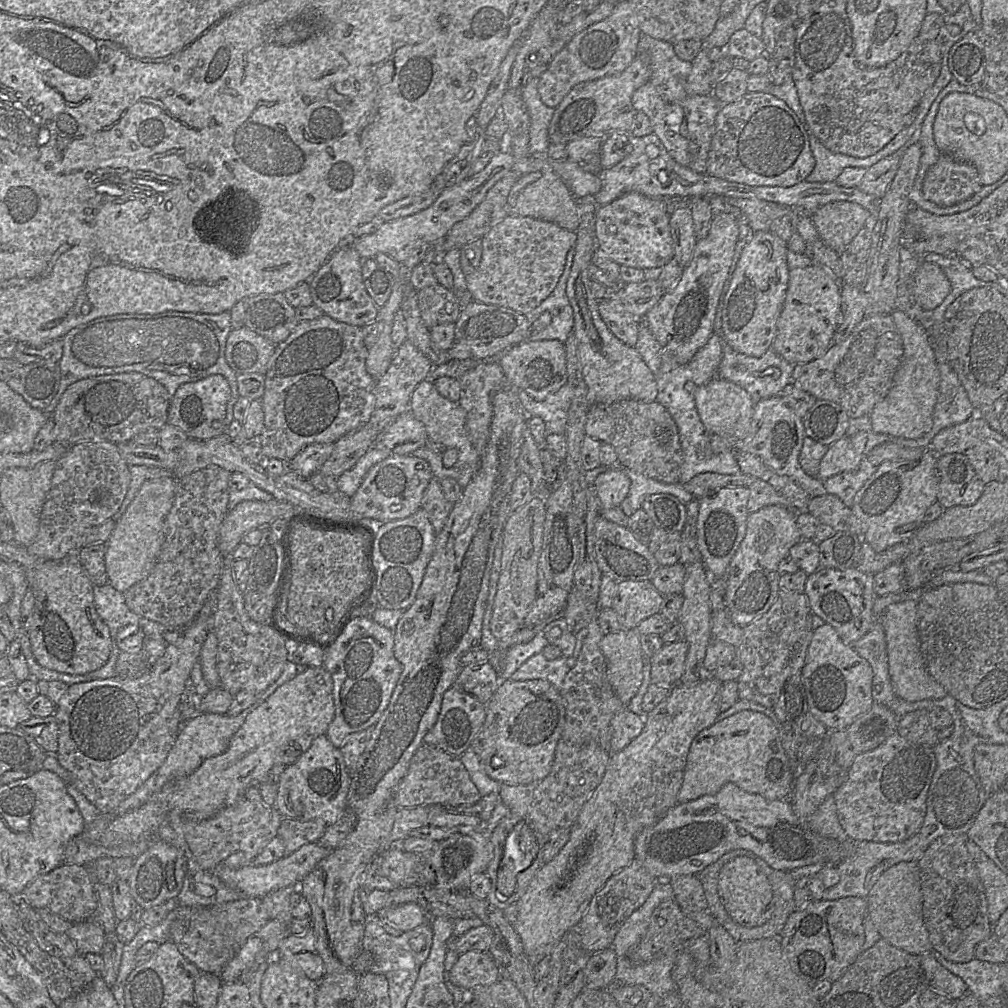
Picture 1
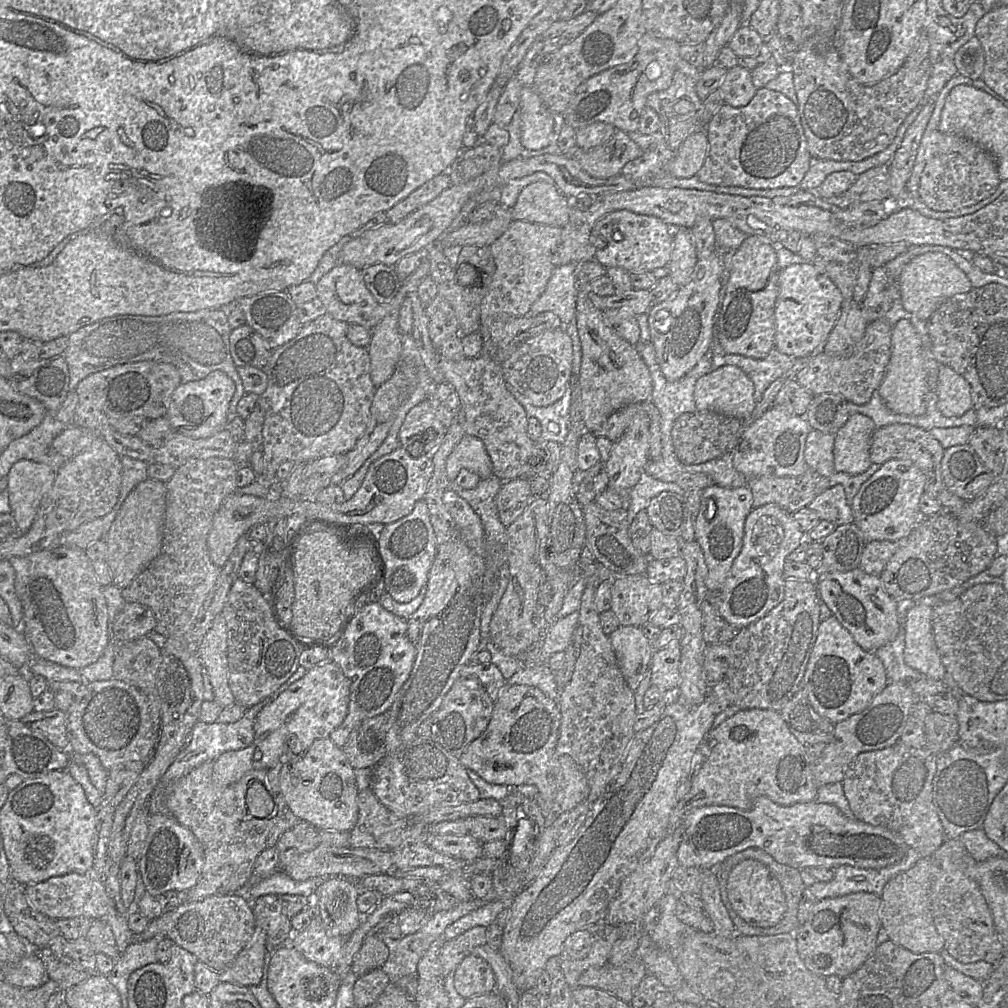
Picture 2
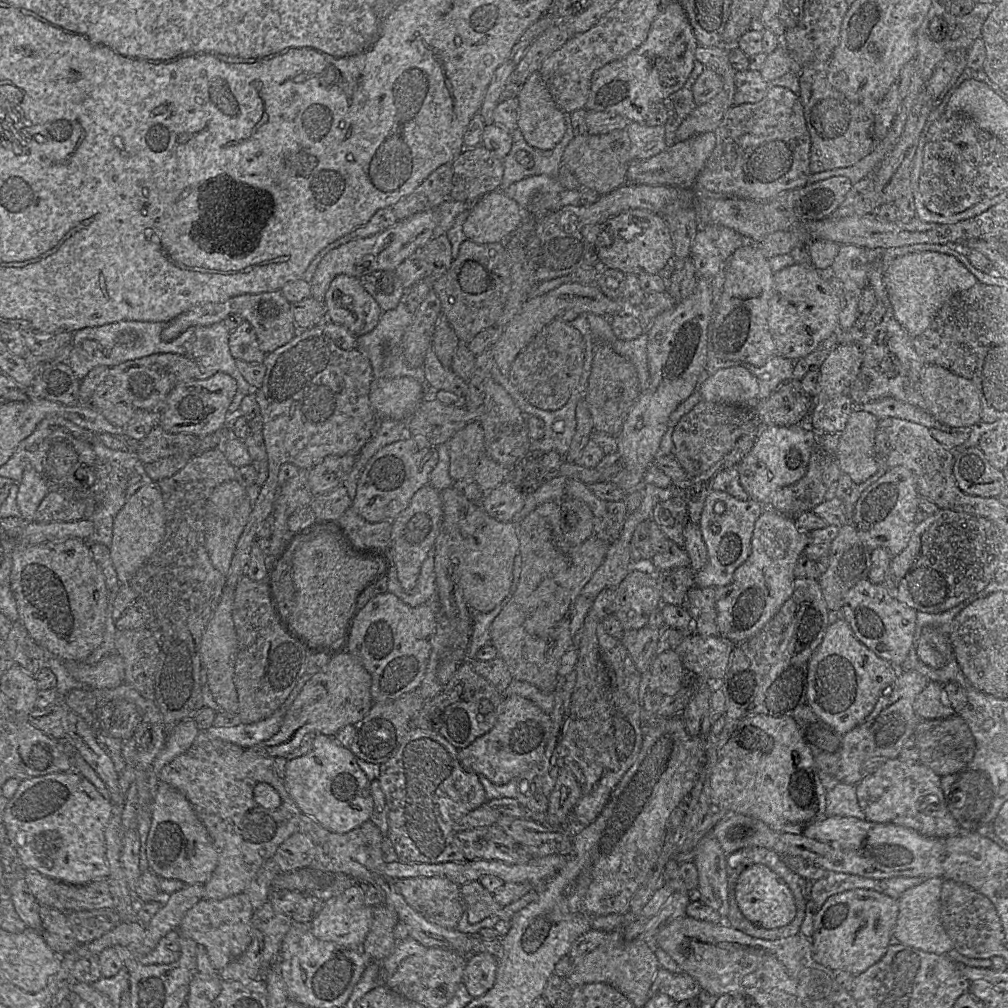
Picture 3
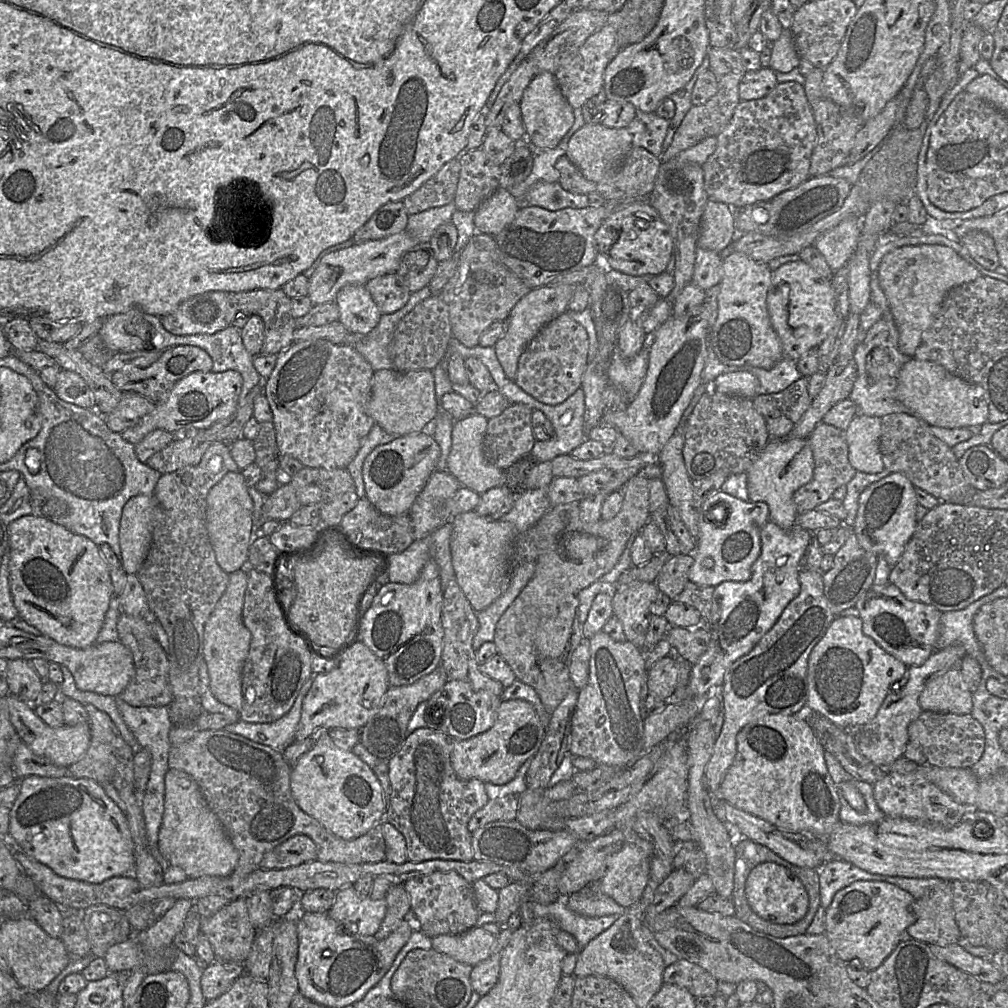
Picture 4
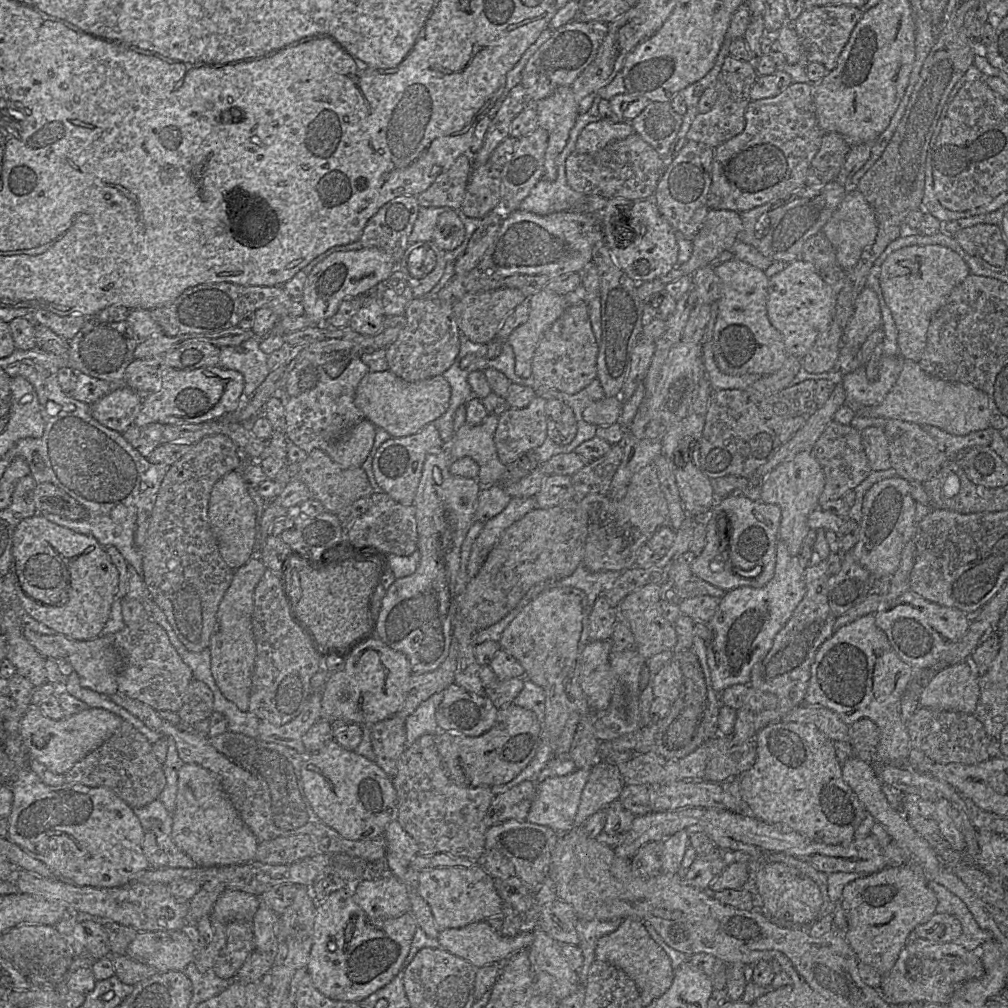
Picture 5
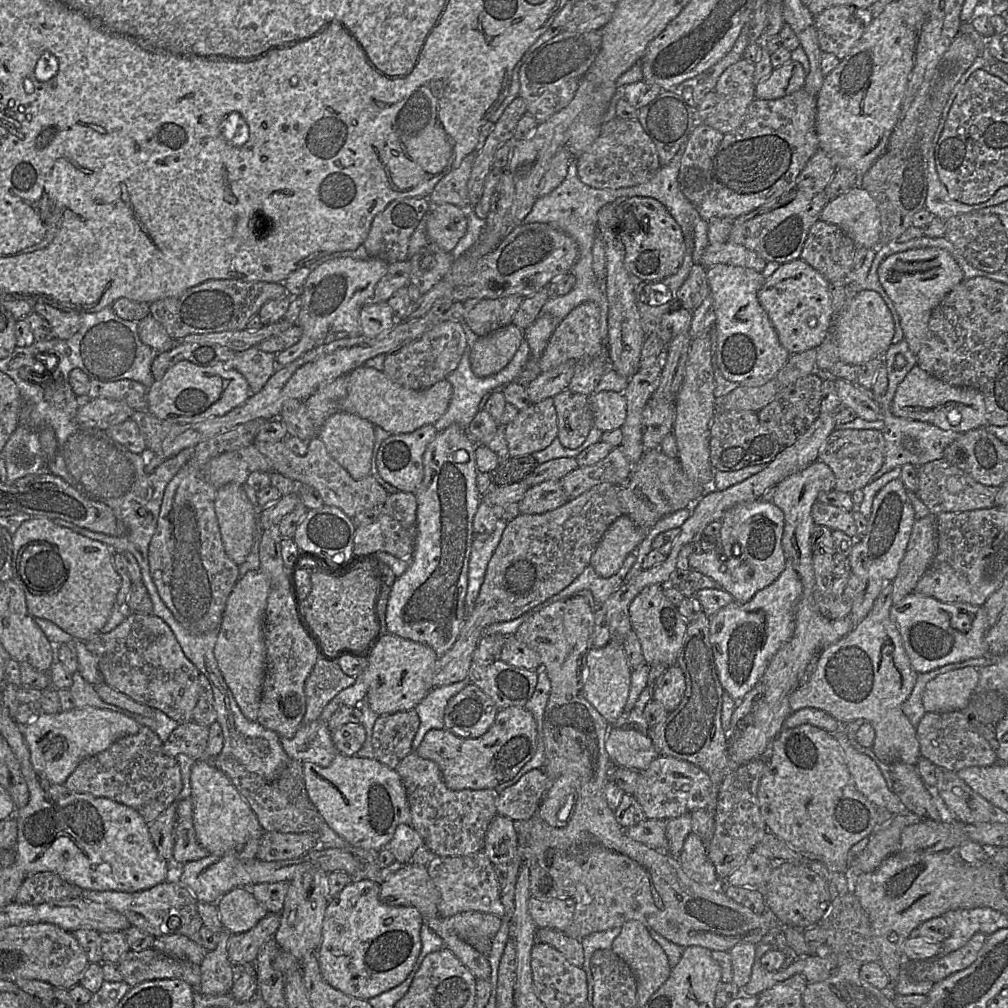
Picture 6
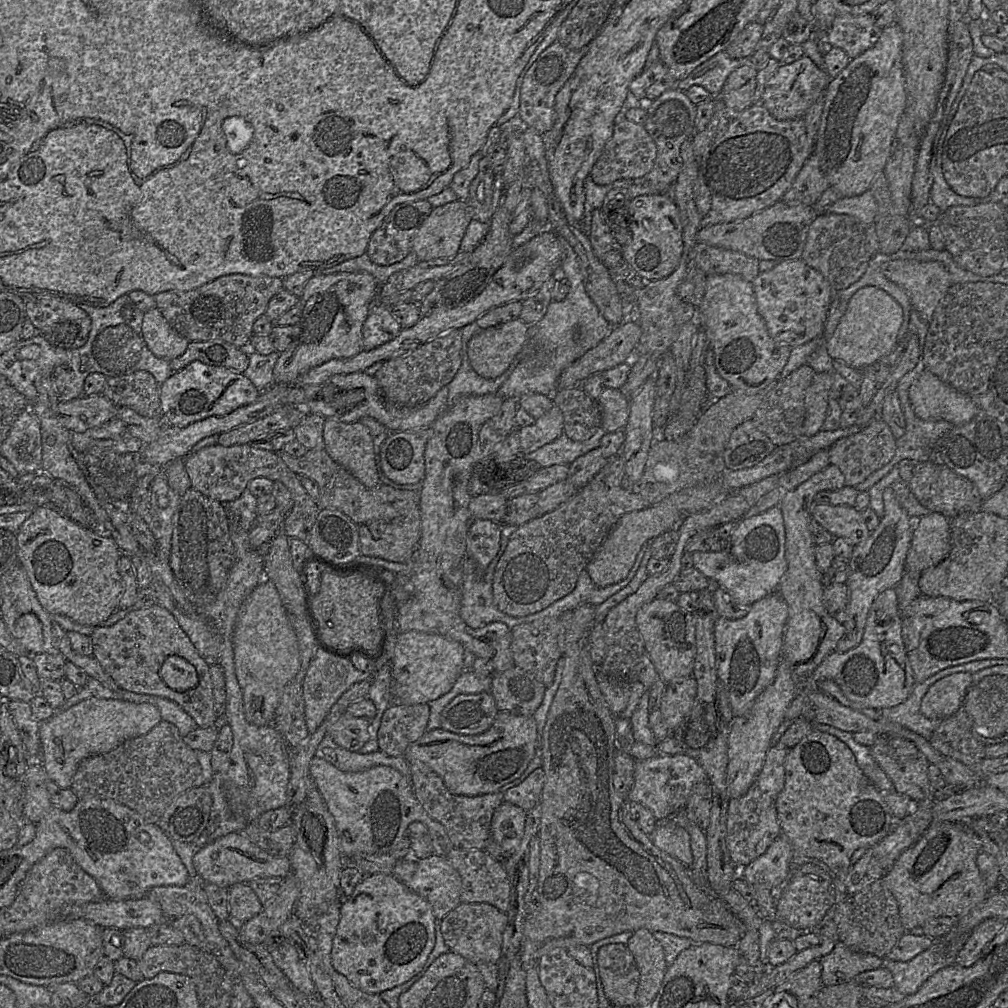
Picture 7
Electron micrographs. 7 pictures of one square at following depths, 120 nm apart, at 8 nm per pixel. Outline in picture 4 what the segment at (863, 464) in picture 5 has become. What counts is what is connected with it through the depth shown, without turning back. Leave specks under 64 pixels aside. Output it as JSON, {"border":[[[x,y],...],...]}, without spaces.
{"border":[[[820,422],[808,437],[808,440],[813,454],[814,472],[812,479],[797,489],[793,495],[798,514],[813,510],[819,504],[829,500],[836,489],[846,486],[857,473],[848,459],[846,431]]]}

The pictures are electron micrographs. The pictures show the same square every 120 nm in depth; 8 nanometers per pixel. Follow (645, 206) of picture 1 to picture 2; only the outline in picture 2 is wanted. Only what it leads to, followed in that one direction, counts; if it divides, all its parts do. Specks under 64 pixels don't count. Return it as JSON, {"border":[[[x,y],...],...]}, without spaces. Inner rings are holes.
{"border":[[[625,209],[616,210],[604,215],[596,222],[591,233],[592,236],[596,236],[605,241],[605,246],[597,248],[594,257],[594,259],[605,268],[620,267],[627,272],[652,271],[656,268],[667,266],[673,251],[672,227],[658,217],[637,214]],[[615,230],[618,230],[623,234],[623,238],[620,241],[614,239]]]}

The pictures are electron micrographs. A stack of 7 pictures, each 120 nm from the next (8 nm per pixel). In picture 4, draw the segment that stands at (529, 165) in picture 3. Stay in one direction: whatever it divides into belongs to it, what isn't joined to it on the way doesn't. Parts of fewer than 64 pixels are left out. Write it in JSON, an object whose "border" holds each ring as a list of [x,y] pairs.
{"border":[[[580,108],[574,109],[574,118],[573,125],[554,148],[539,148],[523,139],[523,142],[529,144],[534,162],[530,175],[520,184],[508,189],[514,198],[522,202],[529,188],[538,181],[548,183],[559,181],[560,173],[555,168],[556,161],[565,154],[571,136],[585,124]]]}

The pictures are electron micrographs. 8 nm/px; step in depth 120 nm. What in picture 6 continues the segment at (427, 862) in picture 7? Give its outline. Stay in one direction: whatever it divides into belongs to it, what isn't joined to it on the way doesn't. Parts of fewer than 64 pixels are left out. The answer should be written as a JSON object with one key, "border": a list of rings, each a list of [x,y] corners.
{"border":[[[403,865],[380,883],[379,897],[387,905],[416,908],[424,921],[438,916],[440,895],[426,866]]]}

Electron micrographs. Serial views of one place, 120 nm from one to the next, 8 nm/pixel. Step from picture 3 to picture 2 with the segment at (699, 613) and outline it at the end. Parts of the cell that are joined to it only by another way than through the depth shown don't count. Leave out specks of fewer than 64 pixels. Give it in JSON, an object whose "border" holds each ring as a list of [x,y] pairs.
{"border":[[[708,590],[701,605],[703,638],[707,644],[729,643],[739,631],[720,614],[719,594],[720,590]]]}

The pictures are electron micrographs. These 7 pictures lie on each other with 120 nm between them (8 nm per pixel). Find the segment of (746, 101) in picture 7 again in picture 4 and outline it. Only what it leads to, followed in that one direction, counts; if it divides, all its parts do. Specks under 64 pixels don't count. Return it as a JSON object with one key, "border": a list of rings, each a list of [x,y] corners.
{"border":[[[710,47],[707,51],[707,58],[710,61],[709,69],[717,79],[718,90],[703,105],[692,105],[677,128],[671,145],[662,153],[661,159],[663,161],[676,157],[679,152],[696,145],[707,137],[717,136],[721,133],[730,122],[736,106],[741,101],[739,98],[739,84],[747,70],[743,65],[739,50],[736,48]]]}

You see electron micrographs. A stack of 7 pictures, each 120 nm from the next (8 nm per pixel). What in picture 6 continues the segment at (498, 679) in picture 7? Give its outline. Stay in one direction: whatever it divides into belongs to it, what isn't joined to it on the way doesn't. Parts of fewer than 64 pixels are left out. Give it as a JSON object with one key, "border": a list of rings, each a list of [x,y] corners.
{"border":[[[495,660],[491,665],[471,663],[467,679],[488,695],[498,710],[525,707],[537,685],[537,671]]]}

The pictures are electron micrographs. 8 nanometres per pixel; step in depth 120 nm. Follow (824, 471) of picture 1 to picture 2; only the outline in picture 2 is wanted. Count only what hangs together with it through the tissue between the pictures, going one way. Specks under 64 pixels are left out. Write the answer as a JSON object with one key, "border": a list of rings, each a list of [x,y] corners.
{"border":[[[862,414],[850,416],[835,435],[833,448],[835,472],[859,475],[871,466],[871,438],[876,429],[869,417]]]}

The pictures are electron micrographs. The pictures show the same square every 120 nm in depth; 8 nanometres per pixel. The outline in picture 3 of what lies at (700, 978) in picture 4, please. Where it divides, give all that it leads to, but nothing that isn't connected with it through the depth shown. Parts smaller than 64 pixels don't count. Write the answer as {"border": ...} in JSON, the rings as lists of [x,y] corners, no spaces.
{"border":[[[660,967],[649,991],[649,999],[666,994],[675,1002],[684,999],[697,998],[702,992],[698,982],[688,973],[680,971],[673,973]]]}

